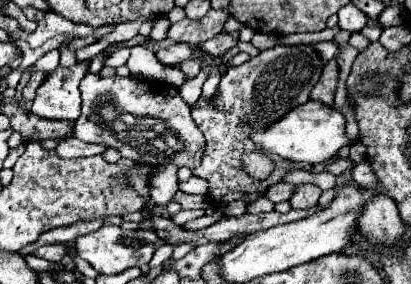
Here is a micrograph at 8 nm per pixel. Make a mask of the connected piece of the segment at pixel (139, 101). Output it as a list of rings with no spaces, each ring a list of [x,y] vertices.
[[[88,72],[80,82],[80,92],[82,114],[74,122],[74,136],[82,142],[98,142],[116,148],[122,158],[130,158],[132,162],[174,162],[176,166],[188,168],[196,168],[200,164],[206,142],[190,116],[190,106],[178,94],[178,88],[134,76],[102,78],[100,74]]]

